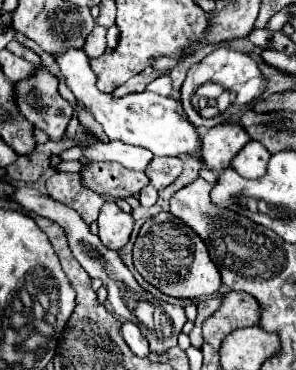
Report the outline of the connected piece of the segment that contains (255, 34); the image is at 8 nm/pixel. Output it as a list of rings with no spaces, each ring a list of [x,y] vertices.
[[[262,28],[262,30],[252,30],[250,36],[248,36],[248,40],[250,40],[254,46],[258,46],[258,48],[270,48],[272,36],[274,36],[272,30]]]

